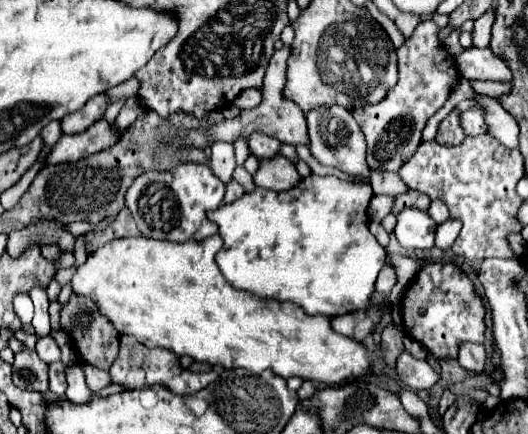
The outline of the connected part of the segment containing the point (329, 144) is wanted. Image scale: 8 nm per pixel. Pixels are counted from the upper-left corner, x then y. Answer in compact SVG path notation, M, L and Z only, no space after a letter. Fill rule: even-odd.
M329 105L329 107L317 107L307 113L307 125L309 125L309 137L311 137L311 153L323 161L323 165L333 165L341 171L347 171L349 175L361 175L357 171L369 171L365 161L365 137L361 127L351 115L351 109L341 105Z

